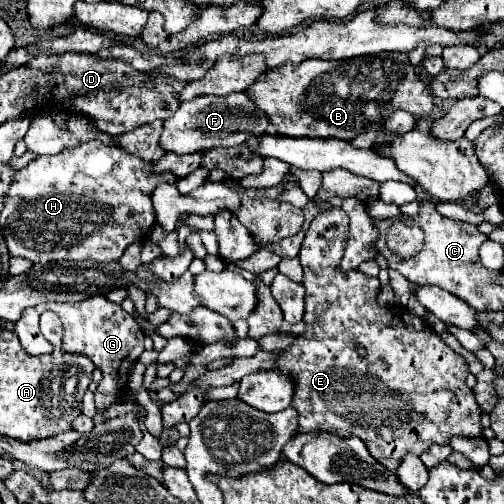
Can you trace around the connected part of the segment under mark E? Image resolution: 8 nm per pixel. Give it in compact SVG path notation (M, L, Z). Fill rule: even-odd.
M330 209L316 215L308 227L300 249L300 263L304 267L302 285L306 289L306 331L284 349L284 359L280 359L274 369L284 375L292 375L292 381L296 381L292 407L298 411L300 433L326 431L340 437L356 435L364 441L374 459L378 459L388 471L396 471L406 453L420 455L430 445L448 445L454 435L482 435L480 407L472 391L466 387L470 371L462 355L452 351L422 319L412 317L402 307L378 305L378 279L360 271L336 271L344 253L348 231L348 215L342 209ZM358 345L366 349L364 357L356 353Z

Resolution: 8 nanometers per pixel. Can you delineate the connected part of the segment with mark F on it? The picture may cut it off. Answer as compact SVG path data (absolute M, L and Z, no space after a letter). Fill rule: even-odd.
M232 93L226 97L202 95L192 101L184 101L178 107L176 115L164 121L160 147L176 155L186 155L216 147L234 147L242 145L252 135L268 133L268 125L270 123L268 117L264 117L264 111L258 111L256 105L252 103L252 97L248 97L246 93Z

